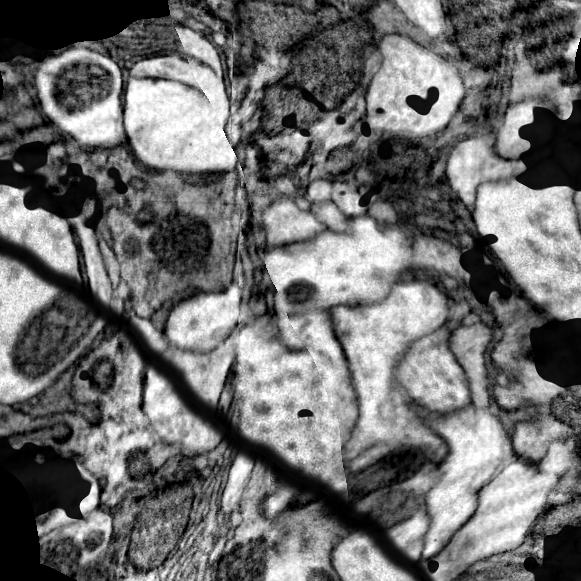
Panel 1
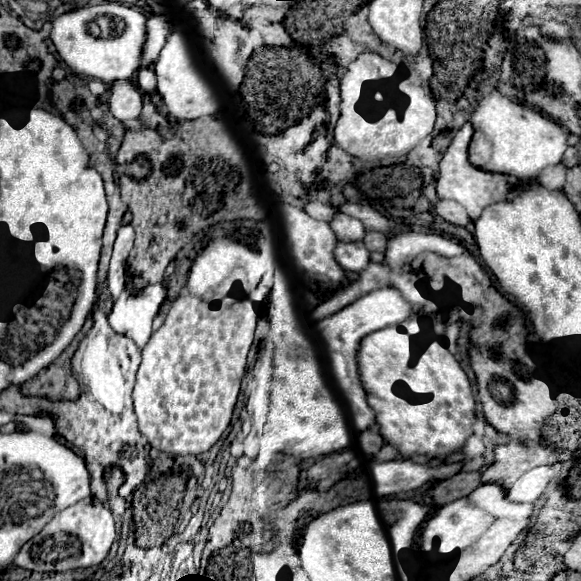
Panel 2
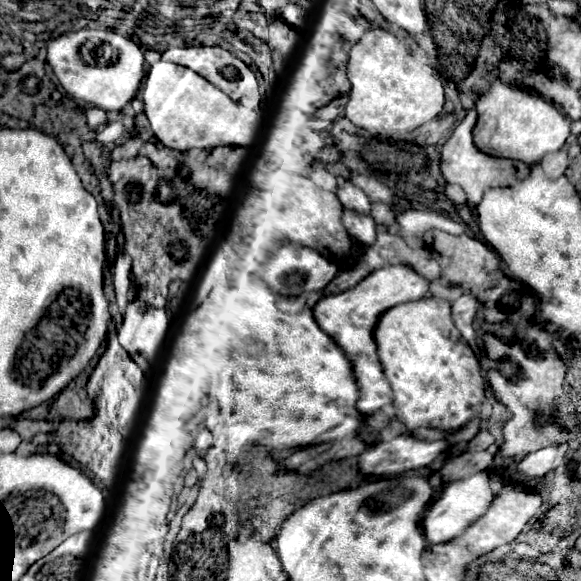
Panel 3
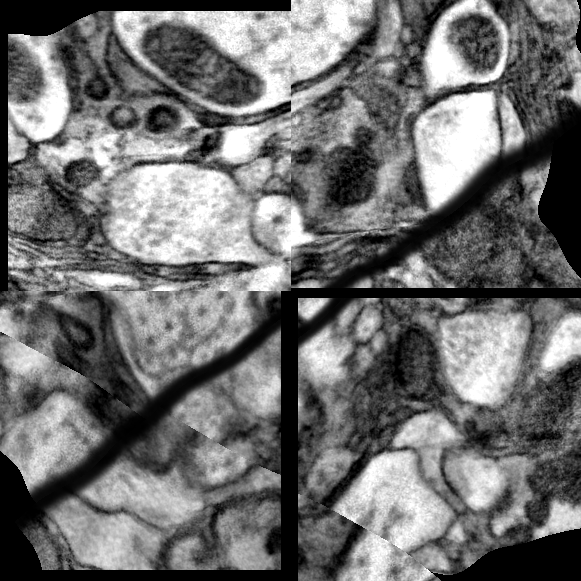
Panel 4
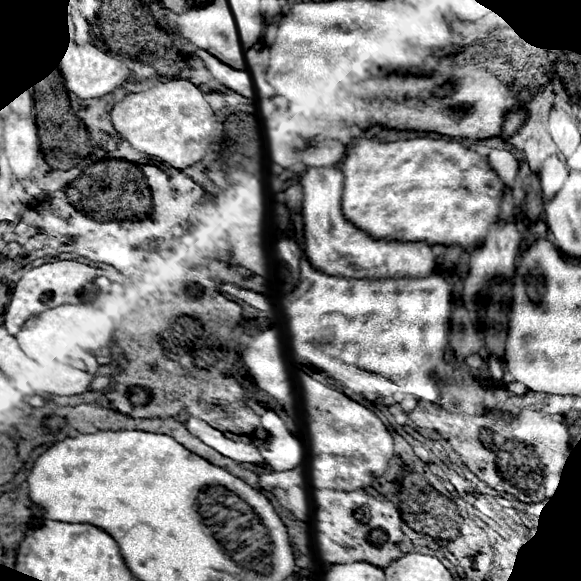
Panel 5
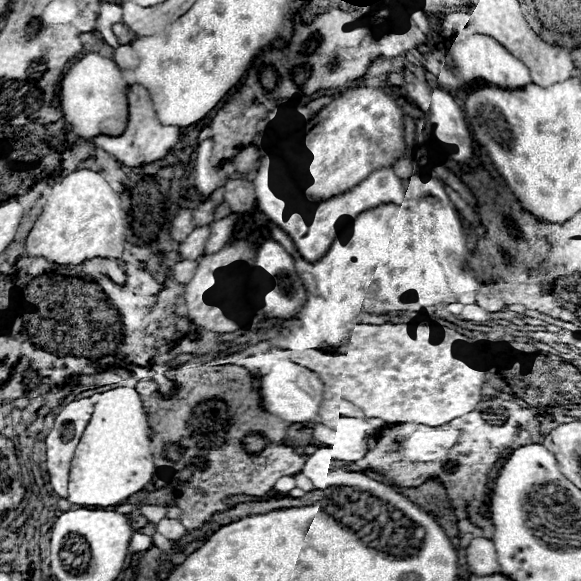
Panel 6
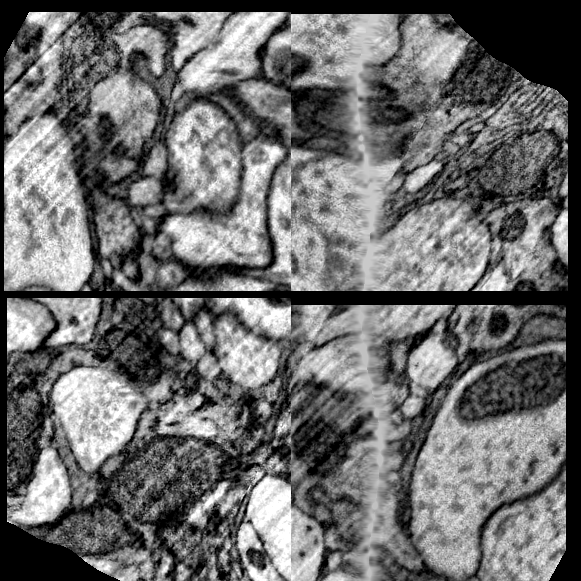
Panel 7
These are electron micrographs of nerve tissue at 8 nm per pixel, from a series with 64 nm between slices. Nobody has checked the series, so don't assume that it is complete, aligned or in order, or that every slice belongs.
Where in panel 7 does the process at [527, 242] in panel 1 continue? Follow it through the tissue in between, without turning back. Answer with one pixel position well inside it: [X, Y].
[45, 239]

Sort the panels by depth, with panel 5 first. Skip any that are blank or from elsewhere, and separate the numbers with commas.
5, 2, 3, 6, 7, 4, 1

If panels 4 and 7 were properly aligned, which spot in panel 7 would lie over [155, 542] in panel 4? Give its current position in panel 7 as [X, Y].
[178, 36]

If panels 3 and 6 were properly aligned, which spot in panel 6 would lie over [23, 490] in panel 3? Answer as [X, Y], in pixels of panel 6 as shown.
[526, 525]

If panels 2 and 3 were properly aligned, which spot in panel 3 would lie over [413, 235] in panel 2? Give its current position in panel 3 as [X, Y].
[419, 212]

